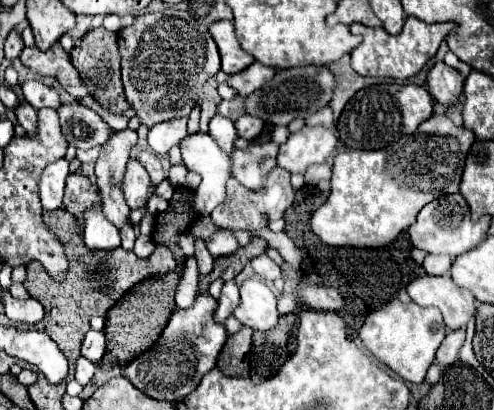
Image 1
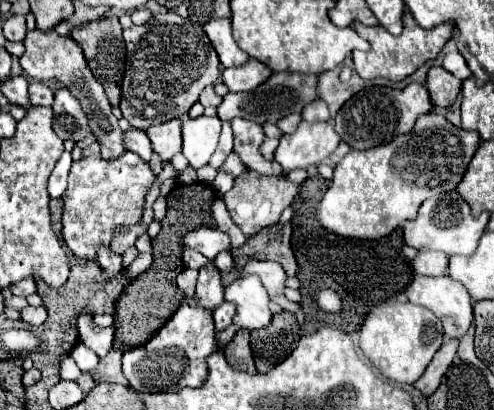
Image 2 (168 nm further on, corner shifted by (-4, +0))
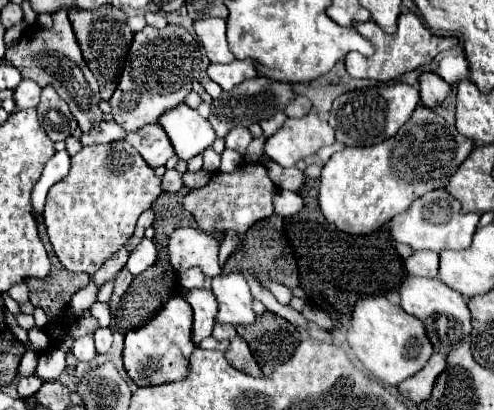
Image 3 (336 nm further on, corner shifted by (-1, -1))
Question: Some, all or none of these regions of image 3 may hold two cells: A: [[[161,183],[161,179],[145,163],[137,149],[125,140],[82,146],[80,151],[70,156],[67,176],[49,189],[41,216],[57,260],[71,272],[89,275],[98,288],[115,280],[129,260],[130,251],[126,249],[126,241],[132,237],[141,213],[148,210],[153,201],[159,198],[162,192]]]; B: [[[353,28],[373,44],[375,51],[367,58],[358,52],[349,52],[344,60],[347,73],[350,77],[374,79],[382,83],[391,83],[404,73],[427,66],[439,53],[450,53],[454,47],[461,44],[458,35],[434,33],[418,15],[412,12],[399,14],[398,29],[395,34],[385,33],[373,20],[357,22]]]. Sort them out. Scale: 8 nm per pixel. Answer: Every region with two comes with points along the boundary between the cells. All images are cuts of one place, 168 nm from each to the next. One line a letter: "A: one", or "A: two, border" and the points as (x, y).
A: two, border (125, 246), (114, 252), (90, 276)
B: one

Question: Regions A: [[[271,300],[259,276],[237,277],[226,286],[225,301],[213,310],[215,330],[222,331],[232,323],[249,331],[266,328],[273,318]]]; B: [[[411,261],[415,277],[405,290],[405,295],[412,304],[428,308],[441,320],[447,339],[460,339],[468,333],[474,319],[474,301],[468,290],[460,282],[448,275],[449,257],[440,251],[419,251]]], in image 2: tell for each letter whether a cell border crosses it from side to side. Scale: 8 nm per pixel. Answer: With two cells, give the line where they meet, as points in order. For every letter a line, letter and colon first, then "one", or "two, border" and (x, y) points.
A: two, border (225, 301), (229, 300), (235, 305), (235, 313), (232, 316), (233, 322)
B: two, border (415, 275), (431, 276), (447, 275)

